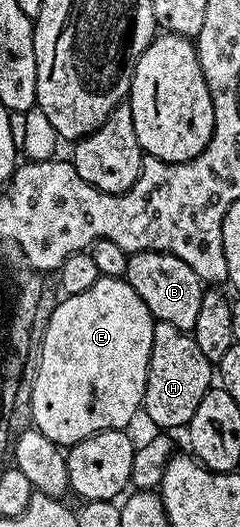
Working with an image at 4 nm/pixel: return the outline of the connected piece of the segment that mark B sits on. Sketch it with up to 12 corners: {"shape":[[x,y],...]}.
{"shape":[[131,252],[155,322],[194,331],[206,287],[182,257]]}

